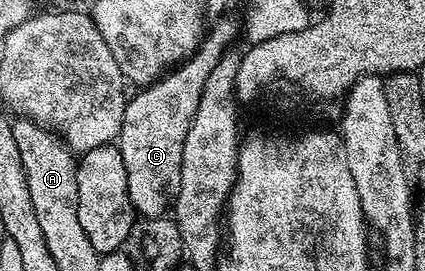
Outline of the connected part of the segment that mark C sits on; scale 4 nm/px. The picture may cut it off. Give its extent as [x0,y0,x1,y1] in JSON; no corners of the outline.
[119,21,233,220]

